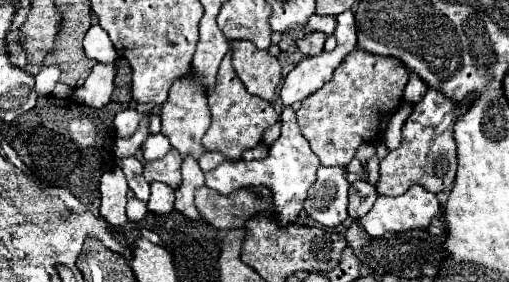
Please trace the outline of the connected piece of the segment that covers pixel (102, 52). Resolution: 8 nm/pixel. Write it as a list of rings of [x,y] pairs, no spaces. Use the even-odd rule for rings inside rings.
[[[91,25],[91,29],[85,33],[83,49],[87,57],[97,59],[101,63],[113,63],[117,59],[117,51],[109,39],[109,33],[101,29],[101,25]]]

